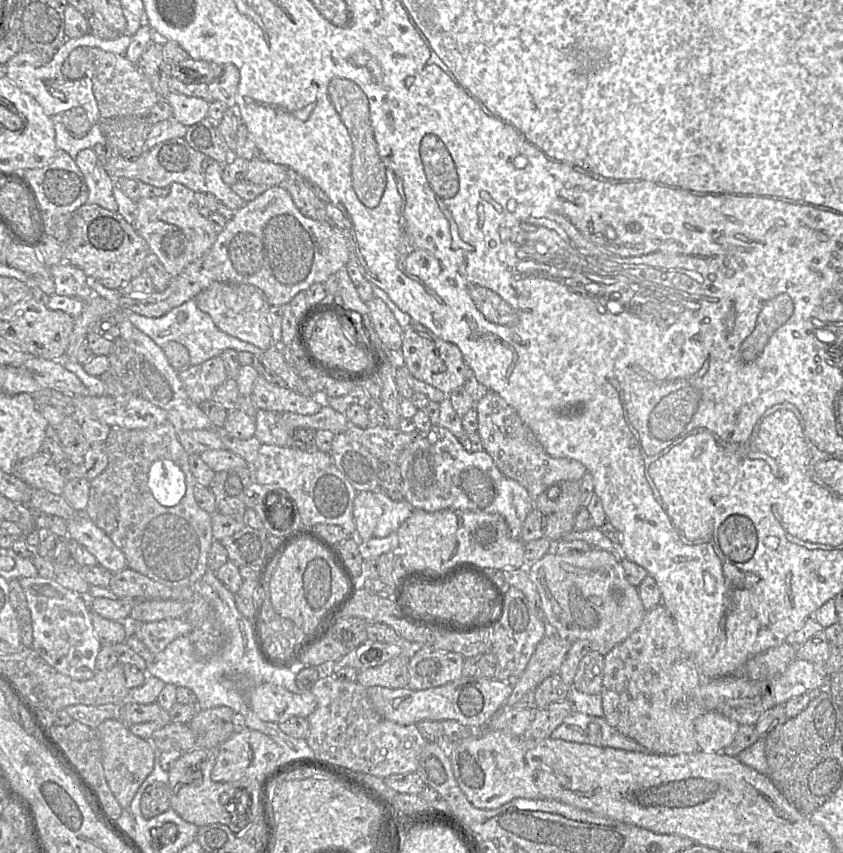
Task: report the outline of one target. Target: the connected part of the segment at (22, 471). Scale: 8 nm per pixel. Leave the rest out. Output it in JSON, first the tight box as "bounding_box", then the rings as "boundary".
{"bounding_box":[12,452,66,495],"boundary":[[[41,452],[19,461],[12,474],[32,489],[63,495],[66,480],[58,471],[56,464]]]}

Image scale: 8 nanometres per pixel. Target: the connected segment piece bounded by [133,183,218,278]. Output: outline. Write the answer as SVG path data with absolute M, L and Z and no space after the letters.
M173 183L167 196L141 198L137 202L137 217L133 223L136 232L147 242L172 278L188 265L206 254L218 234L209 222L207 213L200 209L195 192L184 185Z

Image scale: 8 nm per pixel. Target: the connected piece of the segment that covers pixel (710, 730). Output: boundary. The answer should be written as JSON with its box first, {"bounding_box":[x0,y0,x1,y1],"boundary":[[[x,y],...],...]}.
{"bounding_box":[695,712,740,753],"boundary":[[[704,712],[695,721],[695,738],[699,750],[722,753],[738,732],[740,725],[719,712]]]}

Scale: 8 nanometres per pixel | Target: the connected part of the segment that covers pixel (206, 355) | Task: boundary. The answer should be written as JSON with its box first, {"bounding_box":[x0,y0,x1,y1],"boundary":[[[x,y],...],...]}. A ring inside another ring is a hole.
{"bounding_box":[123,299,264,366],"boundary":[[[194,299],[188,300],[182,305],[173,308],[161,317],[147,317],[130,310],[123,312],[125,313],[126,319],[143,333],[151,337],[160,347],[163,348],[170,341],[182,344],[189,353],[191,366],[201,364],[215,356],[220,356],[226,349],[253,353],[259,359],[264,352],[253,344],[242,341],[220,330],[212,318],[197,307]]]}

